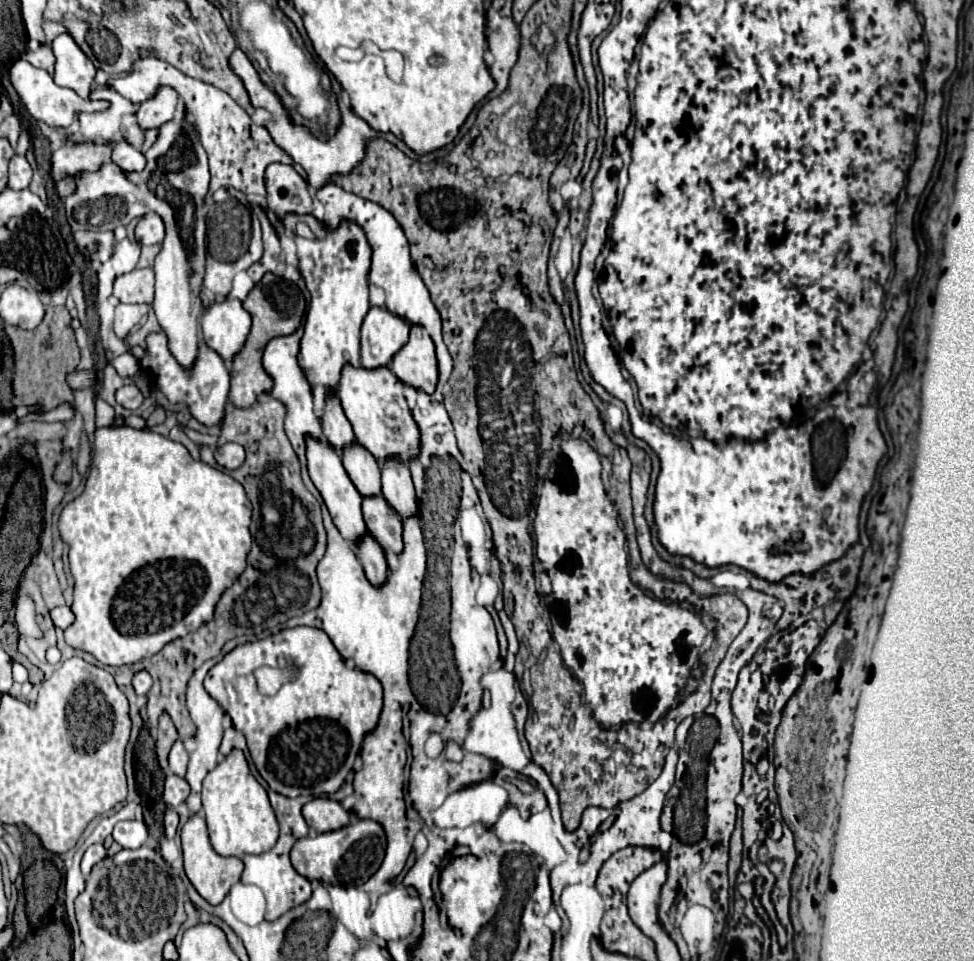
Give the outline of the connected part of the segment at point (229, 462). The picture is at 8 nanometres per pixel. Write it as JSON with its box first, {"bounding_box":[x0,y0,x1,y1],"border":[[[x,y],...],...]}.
{"bounding_box":[214,442,246,470],"border":[[[230,442],[230,444],[220,446],[220,448],[216,450],[214,458],[216,458],[216,462],[218,462],[220,466],[224,466],[224,468],[228,468],[228,470],[236,470],[236,468],[240,468],[240,466],[244,464],[246,452],[244,452],[244,448],[242,448],[240,444]]]}

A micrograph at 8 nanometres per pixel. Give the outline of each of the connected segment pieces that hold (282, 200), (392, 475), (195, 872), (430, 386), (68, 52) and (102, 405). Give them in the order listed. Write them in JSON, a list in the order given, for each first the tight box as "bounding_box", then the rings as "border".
[{"bounding_box":[266,164,312,216],"border":[[[270,164],[266,168],[266,190],[268,190],[268,208],[276,212],[276,216],[284,216],[286,212],[310,214],[312,198],[308,194],[306,180],[288,164]]]},{"bounding_box":[382,460,418,520],"border":[[[388,460],[382,468],[382,496],[396,510],[396,514],[406,520],[418,516],[416,494],[410,478],[408,464],[402,460]]]},{"bounding_box":[182,816,244,906],"border":[[[192,816],[184,828],[182,828],[182,850],[184,850],[184,870],[188,880],[192,882],[192,886],[196,888],[196,892],[212,906],[220,904],[224,900],[224,896],[230,892],[230,888],[240,882],[240,876],[244,872],[244,864],[240,858],[224,858],[218,856],[214,852],[214,848],[210,846],[208,840],[208,832],[206,832],[206,822],[200,816]]]},{"bounding_box":[390,324,438,394],"border":[[[416,324],[410,330],[410,340],[394,356],[390,370],[408,386],[434,394],[438,384],[438,360],[434,342],[424,328]]]},{"bounding_box":[52,34,96,98],"border":[[[62,34],[52,42],[52,50],[56,56],[56,72],[54,82],[74,90],[80,98],[88,98],[92,92],[92,82],[96,76],[96,66],[86,58],[86,54],[70,40],[70,36]]]},{"bounding_box":[94,396,116,426],"border":[[[94,396],[94,404],[96,404],[96,424],[98,426],[110,426],[114,416],[116,416],[114,408],[106,400],[102,400],[100,396]]]}]

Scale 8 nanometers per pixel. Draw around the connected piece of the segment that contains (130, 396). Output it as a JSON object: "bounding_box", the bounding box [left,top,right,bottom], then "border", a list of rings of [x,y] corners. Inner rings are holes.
{"bounding_box":[116,384,144,410],"border":[[[124,384],[124,386],[118,388],[118,392],[116,392],[116,400],[118,400],[124,408],[136,410],[136,408],[140,408],[140,404],[144,402],[144,396],[142,396],[142,392],[140,392],[134,384]]]}

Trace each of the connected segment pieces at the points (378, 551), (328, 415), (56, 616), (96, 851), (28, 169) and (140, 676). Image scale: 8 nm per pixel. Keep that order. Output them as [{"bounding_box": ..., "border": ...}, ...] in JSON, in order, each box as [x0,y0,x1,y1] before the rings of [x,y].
[{"bounding_box":[356,534,388,588],"border":[[[366,534],[366,540],[362,540],[362,544],[358,544],[356,556],[358,556],[370,584],[376,588],[382,588],[386,584],[388,564],[386,564],[386,556],[384,556],[382,548],[378,548],[378,544],[374,544],[374,540],[370,540],[370,534]]]},{"bounding_box":[322,398,354,452],"border":[[[326,398],[326,406],[324,406],[324,416],[322,416],[322,430],[324,436],[328,440],[328,444],[336,450],[342,452],[344,448],[354,444],[354,432],[350,422],[346,420],[342,406],[338,404],[338,398]]]},{"bounding_box":[50,606,74,630],"border":[[[56,606],[56,608],[52,608],[50,618],[52,618],[54,626],[58,626],[62,630],[66,630],[74,622],[74,614],[72,614],[72,610],[68,606]]]},{"bounding_box":[82,844,106,874],"border":[[[92,844],[86,852],[84,852],[84,858],[82,858],[82,872],[88,874],[92,870],[92,866],[100,860],[106,858],[106,848],[102,844]]]},{"bounding_box":[8,156,32,190],"border":[[[12,156],[8,166],[8,188],[12,190],[24,190],[32,182],[32,166],[28,164],[26,156]]]},{"bounding_box":[132,670,152,694],"border":[[[140,670],[140,672],[136,672],[134,674],[134,678],[132,678],[132,686],[134,686],[134,692],[136,694],[148,694],[148,690],[150,690],[150,686],[152,686],[152,676],[146,672],[146,670]]]}]

